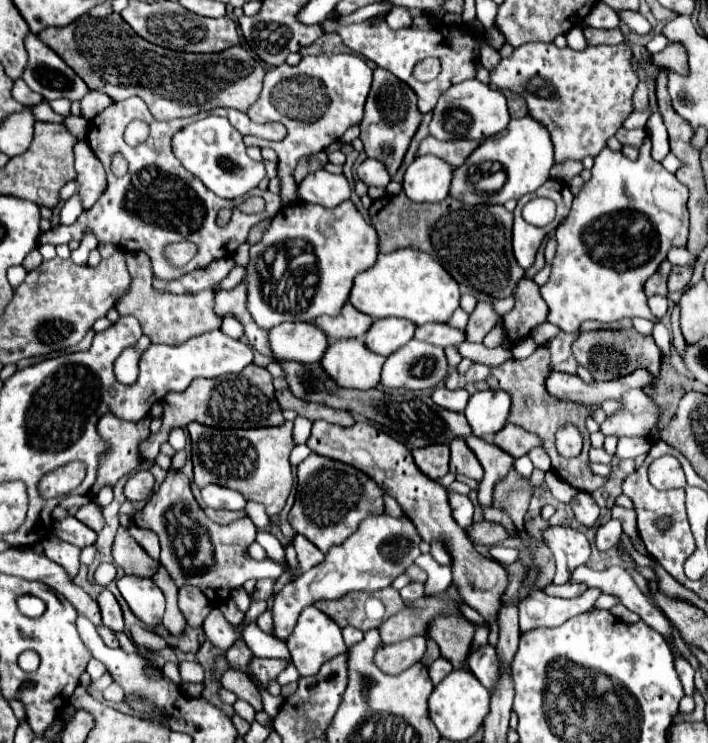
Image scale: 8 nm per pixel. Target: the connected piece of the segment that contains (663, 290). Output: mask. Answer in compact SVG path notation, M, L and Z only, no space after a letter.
M663 260L661 266L657 268L657 272L645 282L647 296L653 296L653 294L667 296L667 276L669 276L669 272L671 272L671 264L667 260Z

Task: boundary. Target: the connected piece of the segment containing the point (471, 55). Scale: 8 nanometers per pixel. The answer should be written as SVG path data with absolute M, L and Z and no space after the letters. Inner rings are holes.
M361 22L361 24L351 24L351 26L341 26L339 34L351 50L363 54L365 58L373 60L377 66L393 72L401 82L409 84L419 98L417 108L419 108L421 114L433 110L433 106L437 104L437 98L449 86L459 84L467 78L475 78L475 68L477 68L477 62L479 62L479 40L475 38L475 34L467 32L465 28L433 28L429 32L403 28L403 30L393 32L385 22L379 22L379 24ZM427 56L439 58L443 68L441 68L441 74L437 76L437 80L423 84L423 82L417 82L411 76L411 70L413 70L415 62L419 62Z

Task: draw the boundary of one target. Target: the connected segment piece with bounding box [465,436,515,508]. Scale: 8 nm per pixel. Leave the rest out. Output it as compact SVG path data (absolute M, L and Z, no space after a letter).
M467 436L465 442L475 452L475 456L479 458L479 462L481 462L481 466L485 470L485 476L483 476L477 492L479 492L479 506L481 508L489 508L491 500L493 500L495 484L507 478L509 470L515 464L515 458L509 456L507 452L503 452L493 442L481 440L477 436Z

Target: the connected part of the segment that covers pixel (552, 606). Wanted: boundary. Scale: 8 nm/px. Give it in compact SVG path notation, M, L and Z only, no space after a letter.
M587 588L579 598L553 598L541 590L533 590L519 604L519 630L521 634L535 628L553 628L561 626L571 616L587 612L593 608L595 600L601 596L599 588Z

